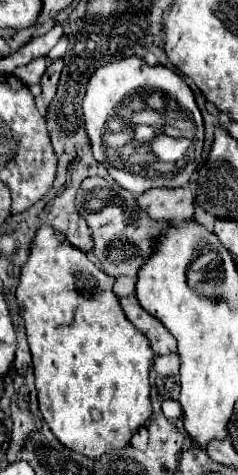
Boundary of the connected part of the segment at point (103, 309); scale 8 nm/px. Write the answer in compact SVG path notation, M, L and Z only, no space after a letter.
M42 226L32 242L32 252L22 268L16 300L26 322L26 336L34 358L34 376L38 404L44 422L66 448L86 456L102 454L130 444L132 434L146 426L154 414L150 402L150 366L154 352L148 338L120 310L120 302L112 292L114 278L104 274L96 264L70 242L56 238L48 226Z

